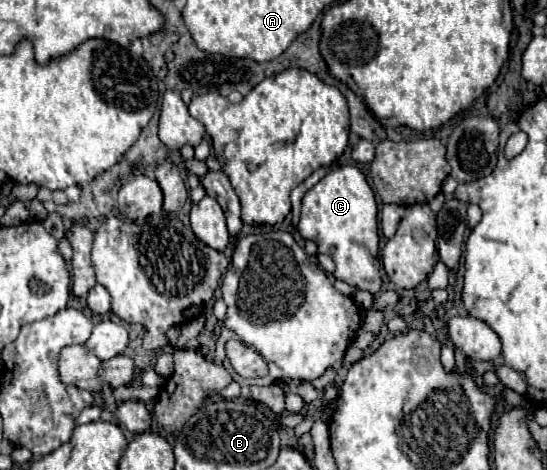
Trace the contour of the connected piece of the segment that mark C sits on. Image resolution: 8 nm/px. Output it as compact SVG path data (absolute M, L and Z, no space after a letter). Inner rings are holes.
M339 166L331 170L325 178L321 178L305 196L301 206L301 220L299 220L299 234L305 240L313 240L317 244L319 254L329 254L335 260L335 272L333 276L337 280L343 280L359 290L367 290L371 294L377 294L381 288L381 260L379 256L379 227L378 208L375 202L375 194L371 186L367 184L363 172L355 166Z

